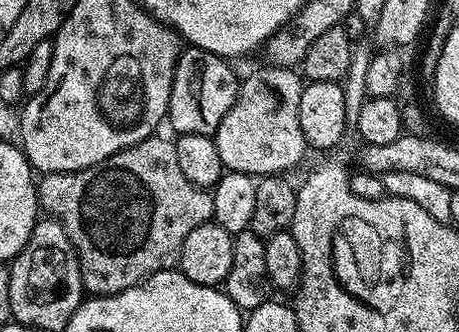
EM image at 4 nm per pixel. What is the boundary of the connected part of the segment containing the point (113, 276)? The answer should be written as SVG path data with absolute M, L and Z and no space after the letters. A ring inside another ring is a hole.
M160 136L145 138L86 170L44 175L37 182L37 197L40 209L56 218L67 232L81 265L82 287L93 296L118 294L155 272L174 269L181 256L183 240L213 217L212 193L191 184L183 176L176 145Z

